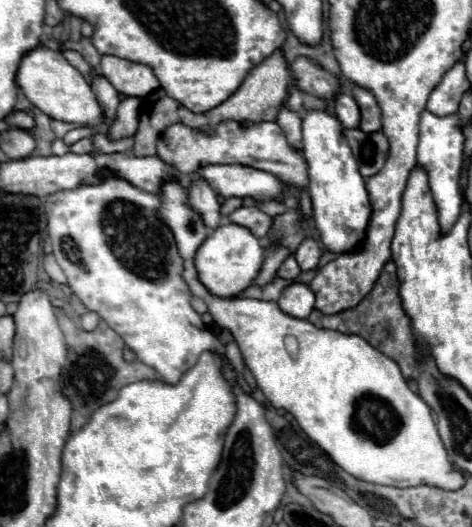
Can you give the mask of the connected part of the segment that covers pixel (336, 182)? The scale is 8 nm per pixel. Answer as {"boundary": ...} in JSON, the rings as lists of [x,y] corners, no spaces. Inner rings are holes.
{"boundary":[[[310,109],[302,117],[302,145],[302,155],[310,177],[308,193],[312,199],[314,223],[320,233],[320,241],[332,253],[352,251],[364,239],[364,229],[368,229],[372,207],[364,177],[360,175],[352,149],[344,137],[344,127],[336,115],[324,109]]]}

